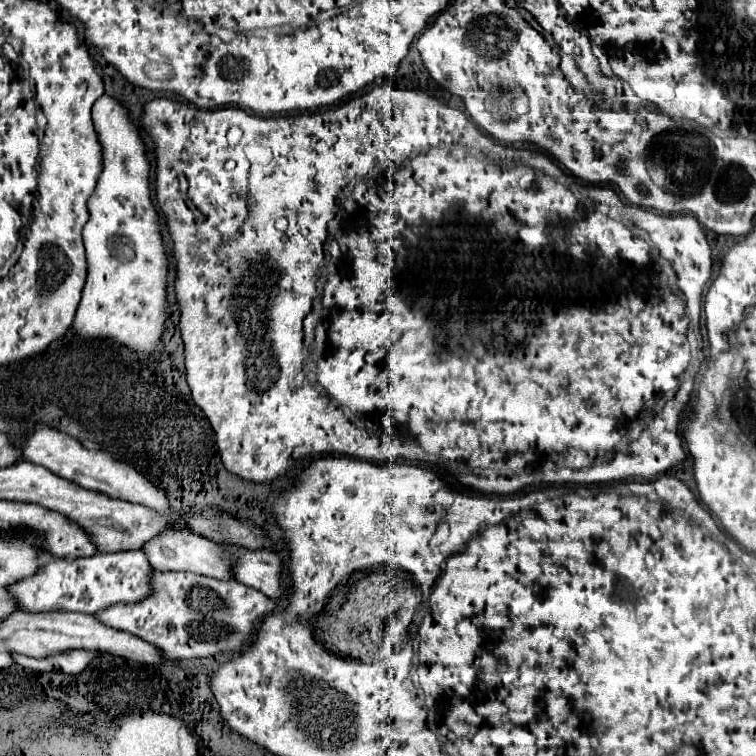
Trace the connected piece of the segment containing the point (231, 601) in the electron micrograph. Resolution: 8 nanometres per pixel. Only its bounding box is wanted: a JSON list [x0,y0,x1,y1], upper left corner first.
[97,572,275,660]

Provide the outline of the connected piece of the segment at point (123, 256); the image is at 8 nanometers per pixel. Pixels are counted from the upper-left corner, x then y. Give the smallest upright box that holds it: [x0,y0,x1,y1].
[73,94,167,362]

